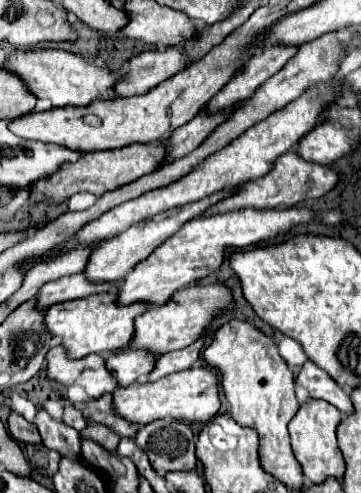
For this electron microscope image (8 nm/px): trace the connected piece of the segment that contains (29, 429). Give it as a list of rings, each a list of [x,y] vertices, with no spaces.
[[[11,413],[7,425],[9,425],[11,435],[13,435],[17,441],[21,441],[21,443],[25,443],[25,445],[41,445],[41,443],[43,443],[39,431],[37,431],[33,425],[29,425],[19,413]]]

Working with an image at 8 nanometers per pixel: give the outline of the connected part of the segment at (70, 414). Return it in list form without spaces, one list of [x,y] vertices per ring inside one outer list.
[[[71,403],[65,405],[65,415],[63,415],[63,423],[77,429],[77,431],[83,431],[87,427],[87,419],[83,417],[83,413],[79,409],[75,409]]]

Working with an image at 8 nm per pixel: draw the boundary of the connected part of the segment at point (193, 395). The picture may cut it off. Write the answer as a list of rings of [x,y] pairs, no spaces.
[[[191,367],[187,371],[171,373],[153,383],[131,383],[131,387],[113,391],[113,411],[135,425],[147,425],[157,419],[207,423],[217,415],[219,407],[219,381],[215,371],[207,367]]]

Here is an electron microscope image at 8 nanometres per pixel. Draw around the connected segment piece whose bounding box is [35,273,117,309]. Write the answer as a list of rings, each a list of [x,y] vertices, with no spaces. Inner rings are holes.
[[[79,273],[79,275],[69,275],[63,279],[45,283],[35,295],[35,299],[37,299],[37,307],[43,309],[43,307],[49,307],[51,303],[79,299],[93,293],[103,293],[111,285],[117,285],[117,283],[87,283],[87,279],[83,279],[83,275]]]

